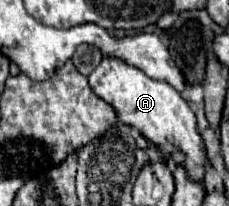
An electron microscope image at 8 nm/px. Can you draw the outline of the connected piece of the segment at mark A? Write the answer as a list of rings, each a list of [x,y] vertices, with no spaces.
[[[102,58],[102,62],[94,68],[94,72],[88,76],[90,88],[114,106],[118,120],[122,124],[128,124],[136,128],[150,144],[156,144],[162,152],[174,154],[180,152],[186,158],[180,162],[192,182],[204,184],[204,164],[208,162],[204,140],[196,126],[196,116],[190,110],[188,102],[176,92],[168,82],[160,82],[154,78],[148,78],[142,70],[128,66],[126,62],[118,58]]]

